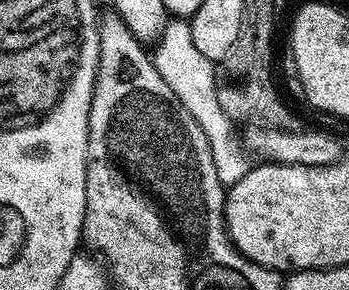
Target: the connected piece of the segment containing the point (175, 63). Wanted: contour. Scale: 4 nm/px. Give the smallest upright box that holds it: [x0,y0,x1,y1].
[152,19,253,187]

